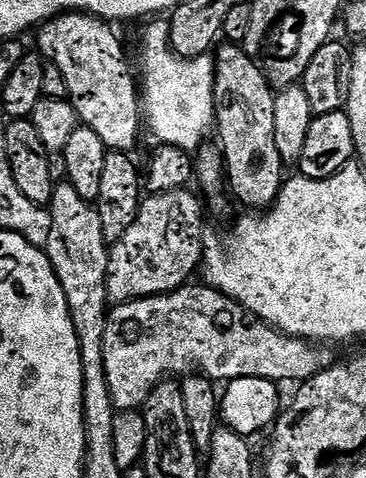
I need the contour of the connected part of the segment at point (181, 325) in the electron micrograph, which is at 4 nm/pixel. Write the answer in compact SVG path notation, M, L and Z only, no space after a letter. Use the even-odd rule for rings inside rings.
M185 284L168 294L155 294L153 298L136 298L133 302L121 302L109 309L106 332L102 336L102 360L106 366L106 384L110 386L110 400L116 405L117 411L140 410L150 396L150 392L154 390L158 383L171 379L173 376L192 376L199 372L203 377L210 378L217 384L227 384L239 378L261 378L277 384L285 384L284 382L299 384L308 378L312 378L318 372L322 372L327 366L332 365L334 355L328 351L331 349L314 342L307 342L304 338L295 338L289 334L283 334L281 330L276 330L270 324L262 321L261 318L256 318L248 313L240 303L234 301L233 298L227 298L221 290L214 289L210 284L192 285Z

